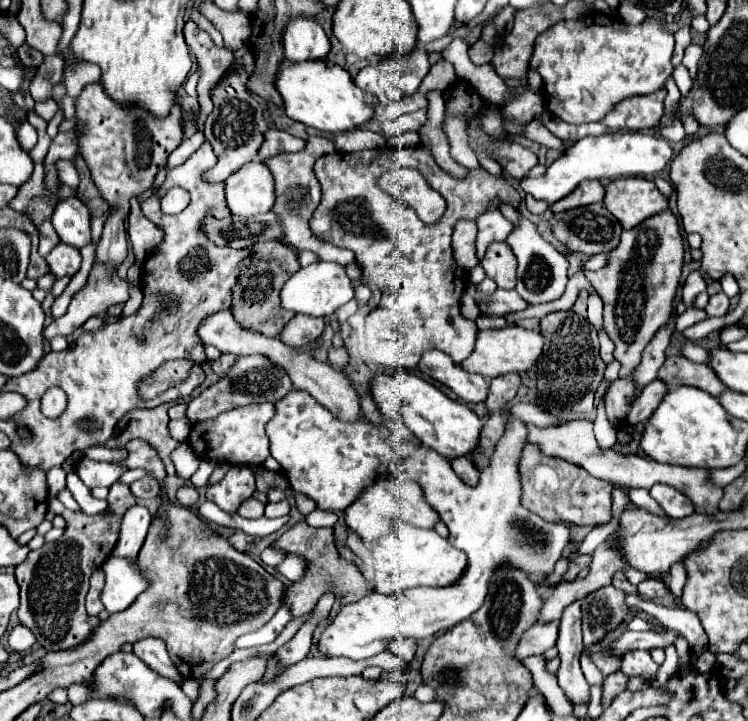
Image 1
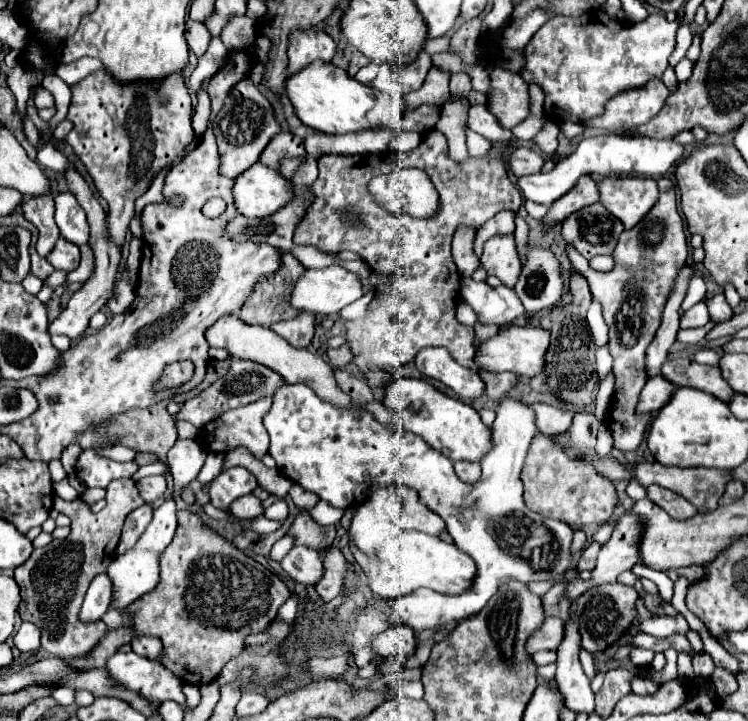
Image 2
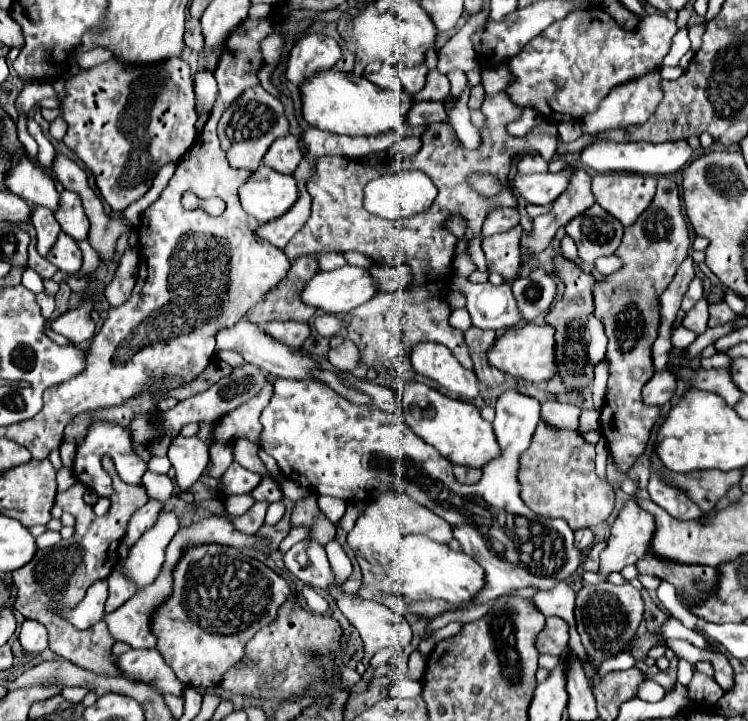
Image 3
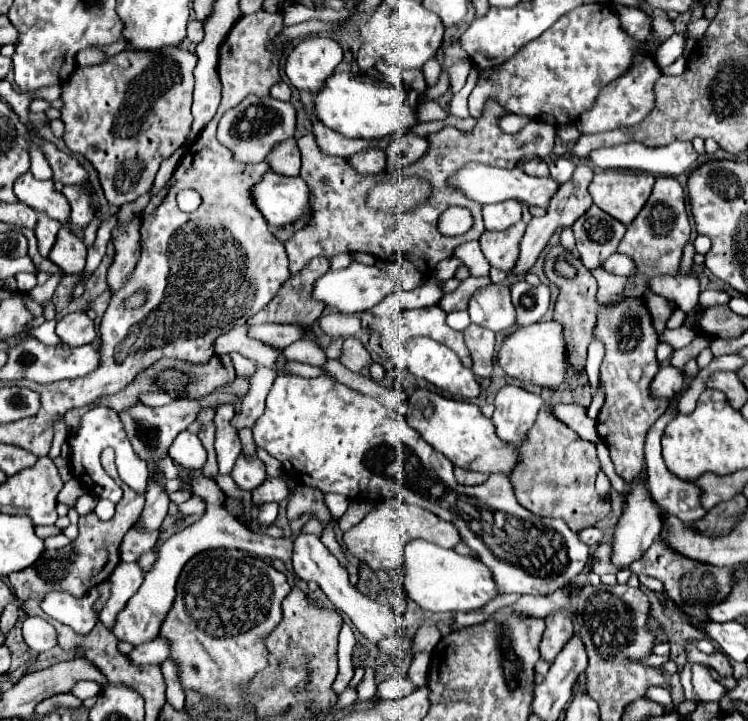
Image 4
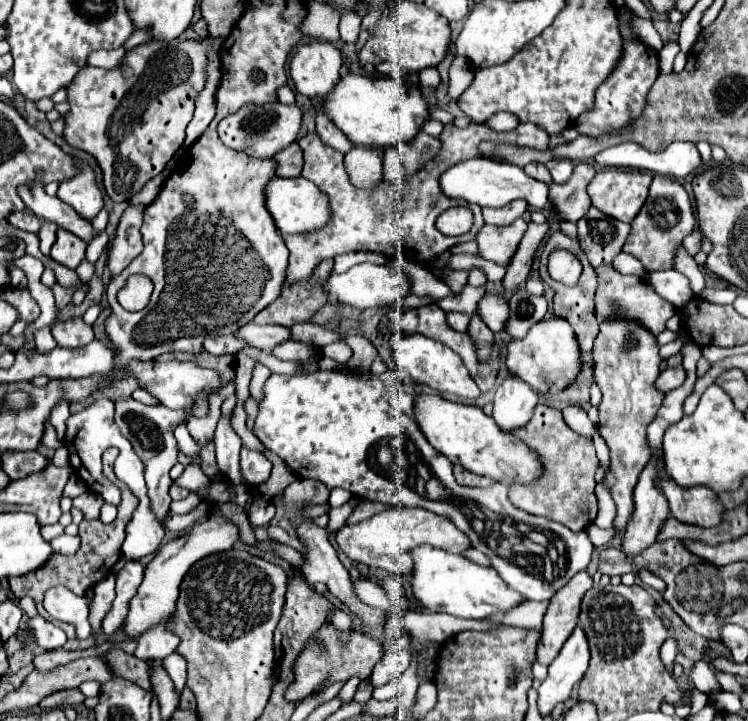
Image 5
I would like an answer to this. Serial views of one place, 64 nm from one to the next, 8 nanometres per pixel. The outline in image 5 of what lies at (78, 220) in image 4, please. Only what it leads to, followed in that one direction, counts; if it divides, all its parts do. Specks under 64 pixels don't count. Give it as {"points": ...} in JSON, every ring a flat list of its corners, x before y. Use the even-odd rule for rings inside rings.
{"points":[[76,160,76,164,80,168,80,174,60,184,58,196,68,202,78,212,78,216,82,216,84,220,92,220,102,210,102,194,96,186,90,166,80,160]]}

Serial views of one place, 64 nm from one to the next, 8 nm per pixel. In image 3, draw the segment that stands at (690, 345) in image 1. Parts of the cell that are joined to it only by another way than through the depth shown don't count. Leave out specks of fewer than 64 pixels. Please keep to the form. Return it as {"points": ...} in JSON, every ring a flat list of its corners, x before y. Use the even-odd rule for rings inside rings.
{"points":[[716,352,716,354,710,356,710,358,700,358,700,364,702,364,704,368,726,368,726,366,730,364,730,358,728,358,726,354]]}

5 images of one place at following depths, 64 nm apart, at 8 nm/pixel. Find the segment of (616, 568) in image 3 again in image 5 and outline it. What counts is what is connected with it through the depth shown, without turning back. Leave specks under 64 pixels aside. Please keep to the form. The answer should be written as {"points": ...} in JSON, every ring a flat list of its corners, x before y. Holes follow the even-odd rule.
{"points":[[650,460,634,488,634,512,622,532,620,544,620,552,628,558,638,556,638,552,644,552,656,542,656,536,670,514,666,498,654,486,654,476,658,476,660,470,662,466,658,466,656,460]]}

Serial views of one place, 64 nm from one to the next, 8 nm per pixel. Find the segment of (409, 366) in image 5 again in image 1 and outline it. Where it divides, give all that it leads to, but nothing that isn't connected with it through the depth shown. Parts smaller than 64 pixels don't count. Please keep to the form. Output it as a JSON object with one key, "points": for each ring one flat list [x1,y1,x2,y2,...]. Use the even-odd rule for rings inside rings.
{"points":[[428,350,424,352,422,360,418,362,418,368,422,374,446,384,460,400,464,402,484,402,488,396,490,380,480,374,468,374,458,364,452,362,450,356,446,356,440,350]]}

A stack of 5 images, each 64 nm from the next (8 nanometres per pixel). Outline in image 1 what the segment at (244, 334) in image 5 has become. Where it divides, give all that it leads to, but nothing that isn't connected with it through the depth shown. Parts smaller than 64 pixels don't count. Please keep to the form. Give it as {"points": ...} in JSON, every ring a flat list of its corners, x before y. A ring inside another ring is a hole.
{"points":[[296,314,282,332,282,342,290,344,292,348,300,348,308,344,310,340,316,340,324,332,326,320,324,318,312,318,304,314]]}

